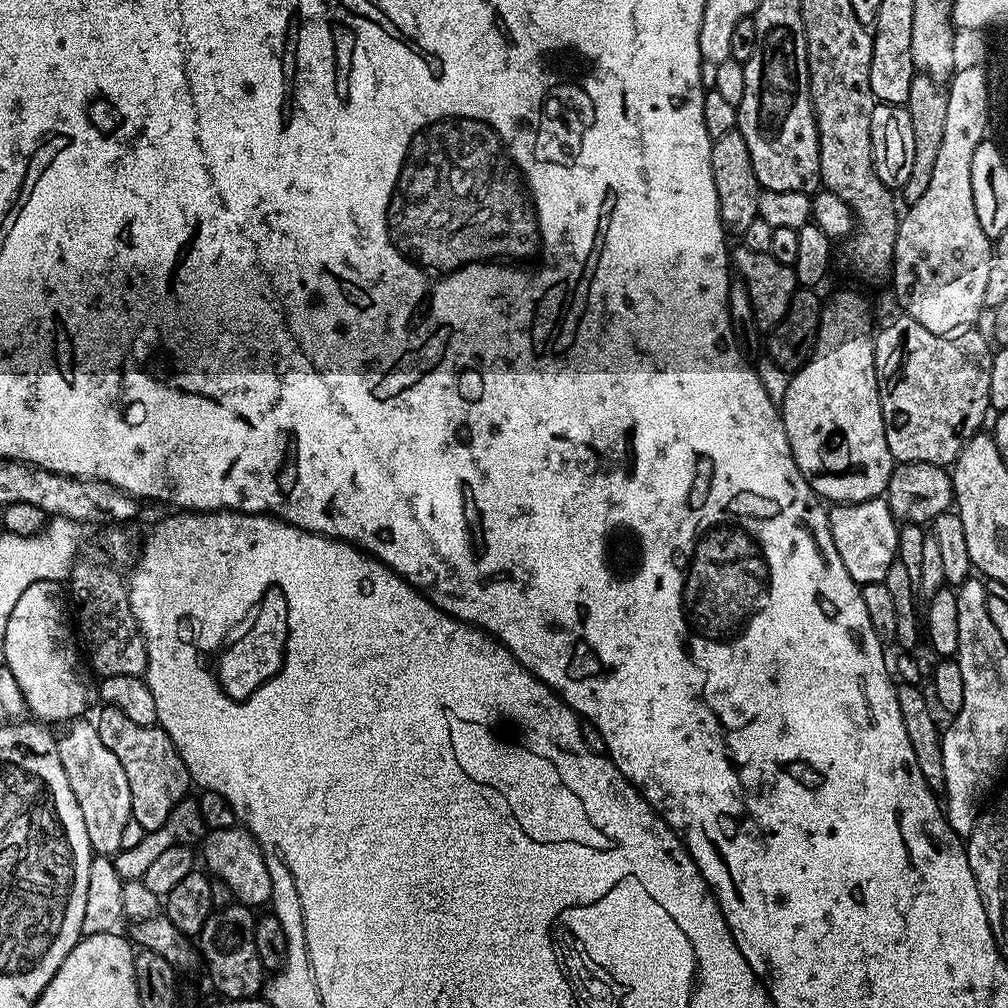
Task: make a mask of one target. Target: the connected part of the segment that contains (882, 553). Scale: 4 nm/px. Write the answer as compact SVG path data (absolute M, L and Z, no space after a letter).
M877 498L857 504L833 503L828 508L828 525L838 558L842 558L842 566L846 566L846 574L850 574L850 578L861 586L883 584L890 566L898 560L900 532L887 499Z

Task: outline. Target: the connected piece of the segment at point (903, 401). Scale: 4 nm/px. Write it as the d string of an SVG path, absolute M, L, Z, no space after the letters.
M903 314L897 316L897 320L893 324L886 325L881 332L879 329L874 336L876 342L876 381L878 382L878 394L880 395L880 405L882 406L884 429L886 430L886 446L890 446L890 454L893 461L901 464L951 466L955 464L958 454L964 449L964 443L983 429L980 427L983 426L988 412L990 413L990 366L994 355L993 345L985 333L984 337L980 332L972 332L976 330L961 330L955 334L939 336L930 330L926 330L926 326L922 326L922 322L914 322L914 318Z

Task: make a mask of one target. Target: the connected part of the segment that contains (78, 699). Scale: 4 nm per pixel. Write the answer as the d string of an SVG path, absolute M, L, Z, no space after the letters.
M61 581L34 582L22 590L22 598L18 598L8 615L2 648L3 663L14 674L18 686L22 686L24 703L31 715L33 712L40 720L72 722L83 717L92 703L97 703L98 684L93 673L88 670L80 673L76 669L82 664L82 652L70 623L66 588Z

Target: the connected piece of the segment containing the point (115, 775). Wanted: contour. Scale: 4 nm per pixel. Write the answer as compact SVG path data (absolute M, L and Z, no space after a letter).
M80 718L69 723L68 728L58 740L58 758L62 758L62 770L66 770L66 778L70 778L70 790L74 790L74 798L78 798L78 806L82 810L82 822L86 822L86 834L90 834L90 846L97 856L115 857L125 847L124 831L132 820L130 806L130 782L126 782L126 770L122 770L122 762L106 750L102 738L98 738L95 723L88 718Z

